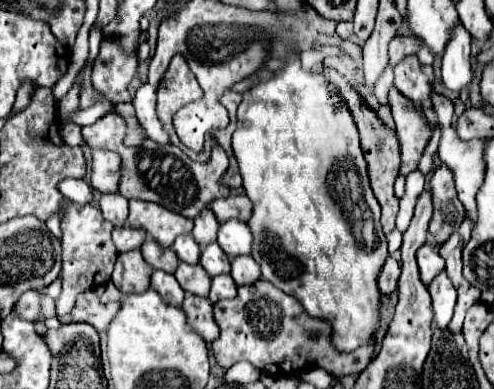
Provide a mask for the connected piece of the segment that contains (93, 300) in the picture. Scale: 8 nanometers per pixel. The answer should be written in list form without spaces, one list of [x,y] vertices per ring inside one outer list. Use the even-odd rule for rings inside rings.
[[[90,290],[90,294],[82,294],[82,298],[78,298],[74,310],[70,314],[66,314],[64,318],[60,318],[62,324],[72,324],[72,322],[86,322],[90,326],[94,326],[98,332],[104,332],[110,324],[110,320],[114,318],[114,314],[118,312],[120,302],[108,302],[108,304],[100,304],[98,296]]]

